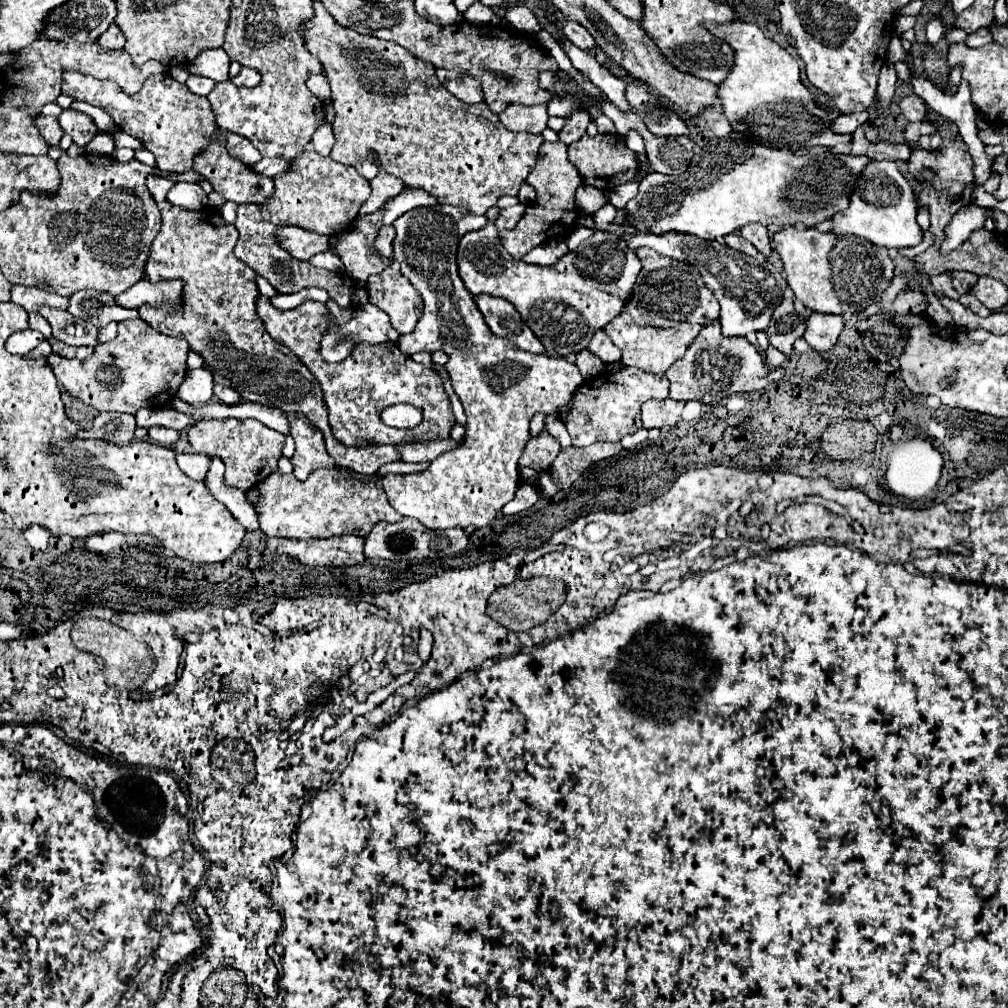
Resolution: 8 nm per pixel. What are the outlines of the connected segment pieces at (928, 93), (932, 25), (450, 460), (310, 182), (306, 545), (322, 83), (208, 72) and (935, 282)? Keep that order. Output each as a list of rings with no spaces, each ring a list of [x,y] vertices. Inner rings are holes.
[[[912,78],[912,86],[914,92],[938,114],[946,116],[948,120],[952,120],[958,130],[960,130],[960,138],[968,144],[968,152],[974,160],[974,180],[976,184],[986,182],[992,172],[990,172],[990,164],[992,164],[992,156],[984,154],[982,150],[982,142],[976,134],[976,112],[972,108],[970,102],[970,90],[968,84],[962,80],[958,92],[954,96],[948,96],[946,92],[938,90],[932,82],[924,80],[924,78]]]
[[[932,20],[932,22],[928,22],[926,36],[928,36],[928,42],[930,42],[932,46],[936,46],[936,44],[940,42],[944,32],[946,32],[946,28],[944,28],[944,24],[942,24],[940,20]]]
[[[436,204],[428,208],[414,208],[406,214],[402,214],[392,226],[396,228],[396,252],[394,260],[400,264],[400,272],[412,282],[412,286],[420,292],[424,302],[422,318],[418,320],[416,328],[408,336],[398,338],[398,346],[404,354],[414,354],[420,350],[444,350],[450,360],[446,364],[454,392],[458,394],[464,412],[466,412],[466,434],[464,440],[444,454],[440,454],[436,460],[430,462],[430,466],[422,472],[412,474],[386,474],[382,476],[382,488],[390,500],[390,504],[400,512],[402,516],[410,516],[420,520],[430,530],[446,530],[446,528],[466,528],[474,524],[476,528],[482,528],[490,524],[496,514],[502,510],[506,502],[510,502],[520,486],[518,476],[518,458],[524,450],[524,444],[530,440],[528,424],[536,412],[544,414],[558,414],[568,400],[576,394],[576,388],[582,384],[580,370],[574,362],[566,360],[564,356],[546,356],[546,354],[530,354],[514,346],[512,340],[500,338],[492,334],[488,328],[482,312],[476,308],[474,296],[464,288],[458,266],[456,266],[456,244],[458,240],[472,230],[480,230],[488,224],[486,216],[476,214],[458,214],[456,208]]]
[[[310,150],[294,160],[288,174],[276,176],[276,190],[266,204],[240,204],[236,215],[236,229],[239,239],[234,254],[248,264],[256,274],[264,276],[280,294],[292,294],[306,286],[320,286],[328,290],[342,308],[350,306],[352,280],[346,272],[328,272],[314,268],[310,262],[296,260],[288,250],[276,244],[276,230],[286,225],[296,225],[319,234],[342,234],[352,226],[360,206],[372,194],[370,182],[362,178],[356,168],[334,162],[330,156],[320,156]]]
[[[334,536],[328,540],[268,538],[268,548],[284,548],[306,566],[354,566],[364,562],[364,538]]]
[[[318,74],[308,76],[306,84],[308,84],[310,92],[312,92],[316,98],[320,98],[320,100],[328,100],[328,98],[330,98],[330,86],[328,86],[328,80],[326,80],[322,74],[320,74],[320,78],[318,78]]]
[[[206,48],[204,52],[200,52],[200,56],[188,66],[188,70],[192,74],[200,74],[200,76],[208,76],[216,82],[224,82],[228,80],[228,68],[230,68],[230,56],[226,56],[226,52],[222,48]]]
[[[948,272],[938,274],[936,278],[932,278],[932,286],[934,286],[934,290],[936,290],[938,294],[944,294],[944,296],[954,298],[954,300],[958,300],[958,298],[960,298],[960,294],[958,294],[958,292],[954,292],[954,288],[952,288],[952,278],[950,278],[950,274],[948,274]]]

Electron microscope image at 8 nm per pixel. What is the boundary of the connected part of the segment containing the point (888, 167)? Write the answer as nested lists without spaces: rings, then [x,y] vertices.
[[[870,162],[868,168],[864,168],[862,178],[856,182],[856,190],[850,196],[850,206],[832,216],[832,232],[862,236],[884,248],[916,246],[924,238],[924,232],[916,222],[916,206],[916,194],[894,162]]]

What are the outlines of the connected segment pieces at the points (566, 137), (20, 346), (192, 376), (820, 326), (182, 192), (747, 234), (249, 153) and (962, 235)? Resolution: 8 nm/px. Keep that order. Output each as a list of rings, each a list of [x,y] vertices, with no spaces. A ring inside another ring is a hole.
[[[580,110],[576,114],[572,114],[568,120],[566,120],[566,126],[558,132],[560,140],[564,144],[572,144],[576,140],[580,140],[584,134],[586,134],[586,128],[590,124],[590,112],[588,110]]]
[[[22,330],[18,334],[12,334],[6,342],[6,348],[12,352],[12,354],[26,354],[30,350],[34,350],[40,342],[44,340],[44,336],[36,330]]]
[[[206,368],[187,371],[184,384],[178,390],[178,398],[194,406],[208,402],[212,398],[212,372]]]
[[[814,312],[806,322],[804,340],[816,350],[824,352],[824,344],[834,344],[838,340],[838,334],[844,328],[842,316],[830,316],[830,314],[818,314]]]
[[[176,182],[172,186],[172,192],[170,192],[170,202],[176,204],[176,206],[198,210],[198,208],[204,208],[206,206],[208,198],[206,198],[206,192],[198,184]]]
[[[746,224],[744,228],[740,228],[738,234],[742,238],[746,238],[748,242],[752,242],[758,248],[758,252],[762,252],[766,258],[770,256],[772,244],[770,244],[770,234],[768,234],[766,226],[762,226],[762,224]]]
[[[228,134],[226,148],[228,148],[228,154],[232,158],[238,158],[238,160],[242,160],[248,166],[252,166],[252,164],[256,164],[256,162],[262,160],[260,152],[256,152],[256,148],[252,146],[252,142],[250,140],[244,140],[244,136]]]
[[[968,204],[964,208],[960,208],[950,224],[944,230],[944,242],[940,246],[940,252],[952,252],[956,246],[960,246],[972,232],[984,228],[984,220],[986,220],[986,210],[978,208],[976,204]],[[954,236],[958,240],[954,240]]]

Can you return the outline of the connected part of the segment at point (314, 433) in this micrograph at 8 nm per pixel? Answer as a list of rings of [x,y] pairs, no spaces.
[[[288,414],[290,434],[296,442],[296,452],[292,456],[294,476],[298,480],[306,480],[316,468],[334,468],[336,462],[328,456],[324,448],[322,432],[304,416],[304,414]]]

